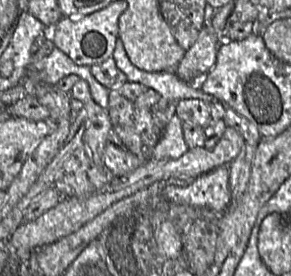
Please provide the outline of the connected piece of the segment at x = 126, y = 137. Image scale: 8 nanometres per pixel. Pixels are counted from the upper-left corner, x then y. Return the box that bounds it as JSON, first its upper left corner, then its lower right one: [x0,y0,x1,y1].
[107,82,177,162]

